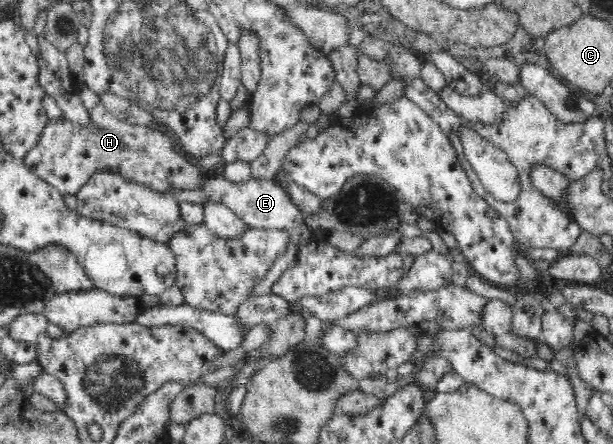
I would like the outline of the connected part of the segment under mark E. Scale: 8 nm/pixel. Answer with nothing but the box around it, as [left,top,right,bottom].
[175,174,304,232]

